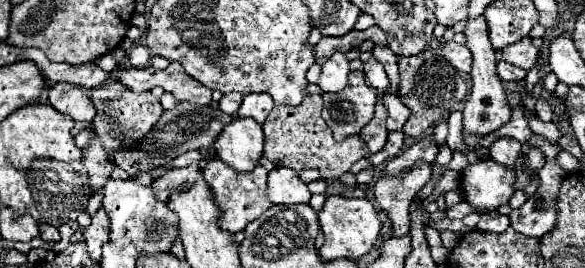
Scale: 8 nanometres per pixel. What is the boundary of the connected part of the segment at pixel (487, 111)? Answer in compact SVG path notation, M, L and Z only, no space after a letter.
M477 17L477 19L467 19L467 29L463 31L467 35L467 47L473 53L473 69L471 69L471 81L473 81L473 89L471 95L465 101L463 107L463 133L475 133L475 135L489 135L493 131L497 131L499 127L507 125L511 121L511 107L507 103L507 95L503 89L503 81L497 77L495 73L495 51L491 47L491 41L487 37L487 23L485 17Z

